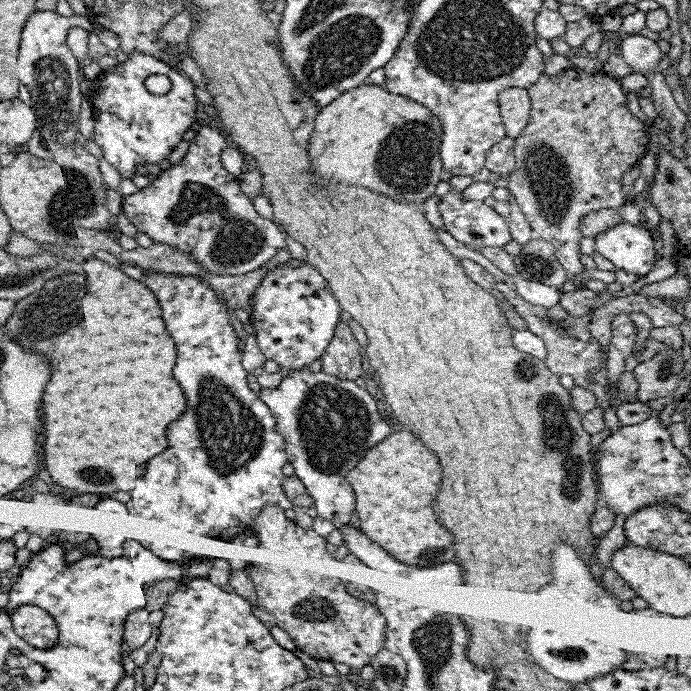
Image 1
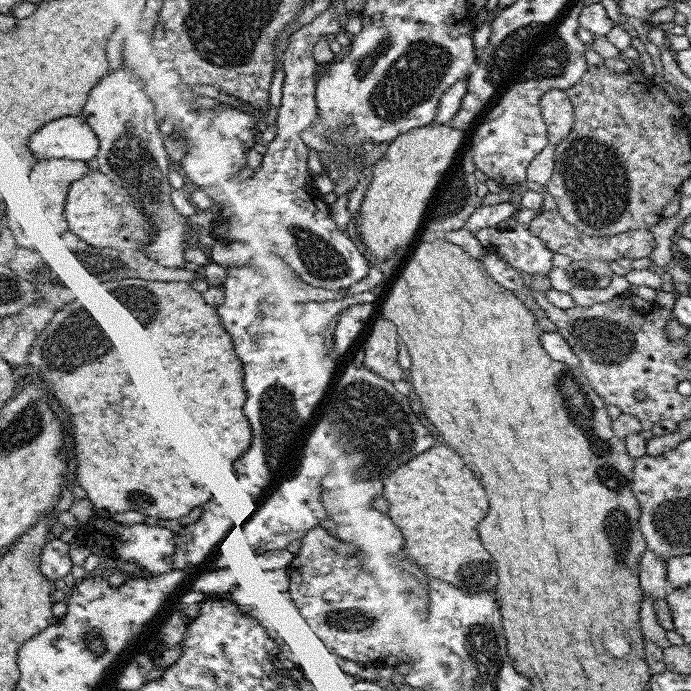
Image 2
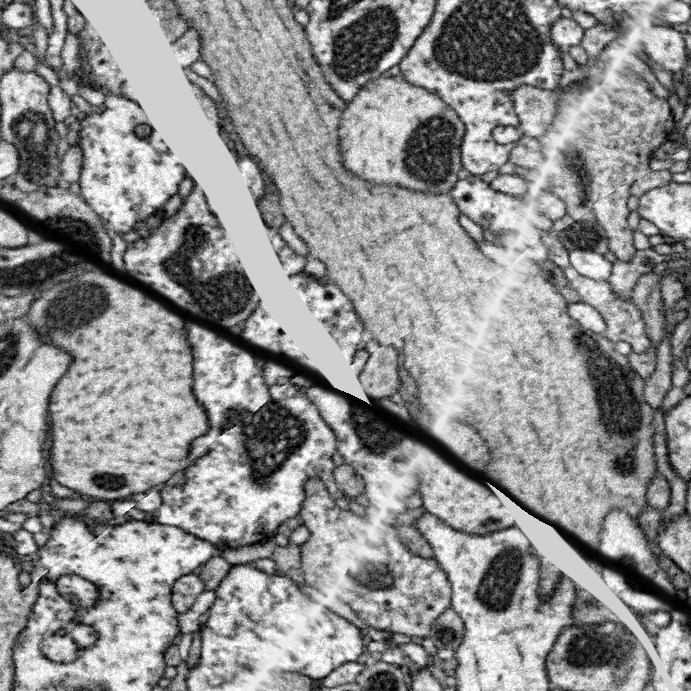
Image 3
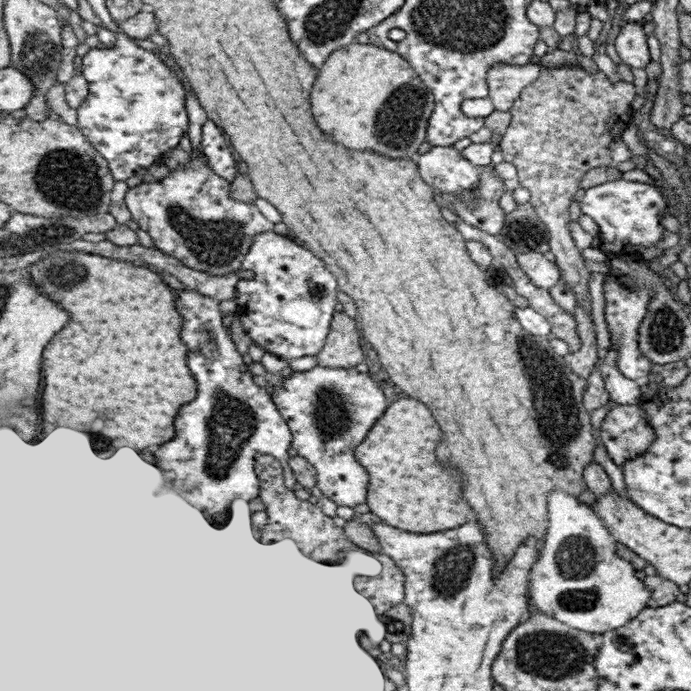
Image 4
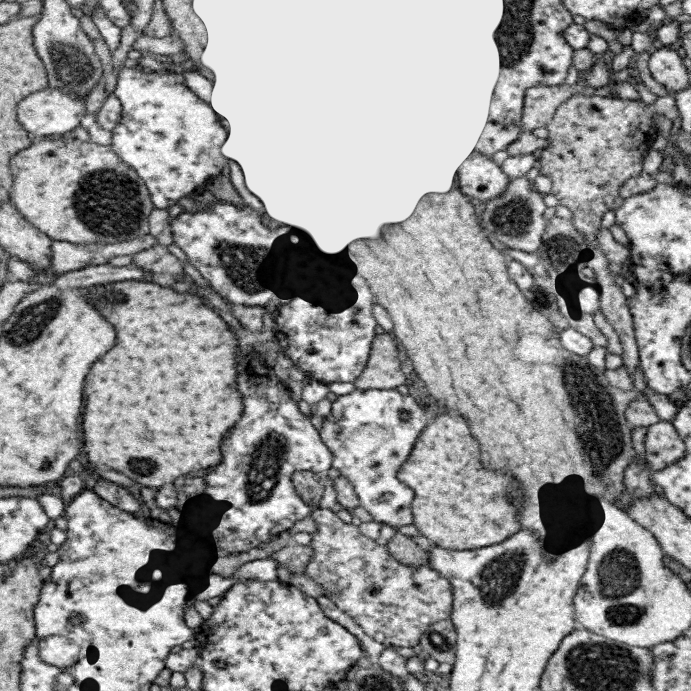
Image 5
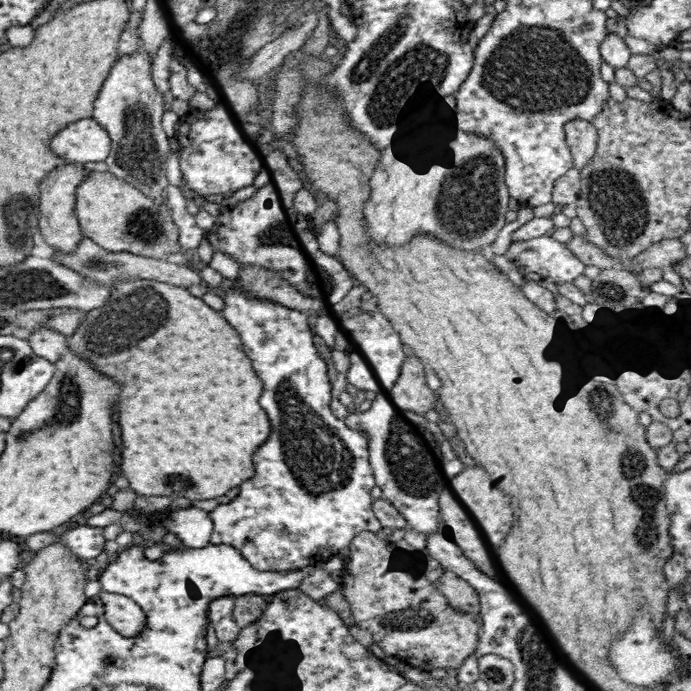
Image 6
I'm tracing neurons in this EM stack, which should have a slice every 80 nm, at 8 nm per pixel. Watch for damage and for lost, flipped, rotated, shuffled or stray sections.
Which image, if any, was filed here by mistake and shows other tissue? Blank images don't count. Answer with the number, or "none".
none

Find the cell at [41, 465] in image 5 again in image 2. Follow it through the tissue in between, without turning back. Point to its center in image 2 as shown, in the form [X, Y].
[12, 475]

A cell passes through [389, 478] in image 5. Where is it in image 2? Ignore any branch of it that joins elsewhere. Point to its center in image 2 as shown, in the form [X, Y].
[367, 428]

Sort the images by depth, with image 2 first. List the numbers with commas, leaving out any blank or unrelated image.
2, 6, 1, 3, 4, 5

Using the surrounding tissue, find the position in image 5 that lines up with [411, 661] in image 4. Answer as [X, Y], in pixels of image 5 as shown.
[454, 679]

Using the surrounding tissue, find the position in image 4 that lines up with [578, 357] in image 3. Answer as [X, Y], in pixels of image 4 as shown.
[516, 356]

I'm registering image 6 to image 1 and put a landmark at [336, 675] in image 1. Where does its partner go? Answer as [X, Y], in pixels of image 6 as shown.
[440, 683]

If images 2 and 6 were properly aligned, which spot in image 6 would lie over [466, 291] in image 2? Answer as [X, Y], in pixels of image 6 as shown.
[496, 312]

